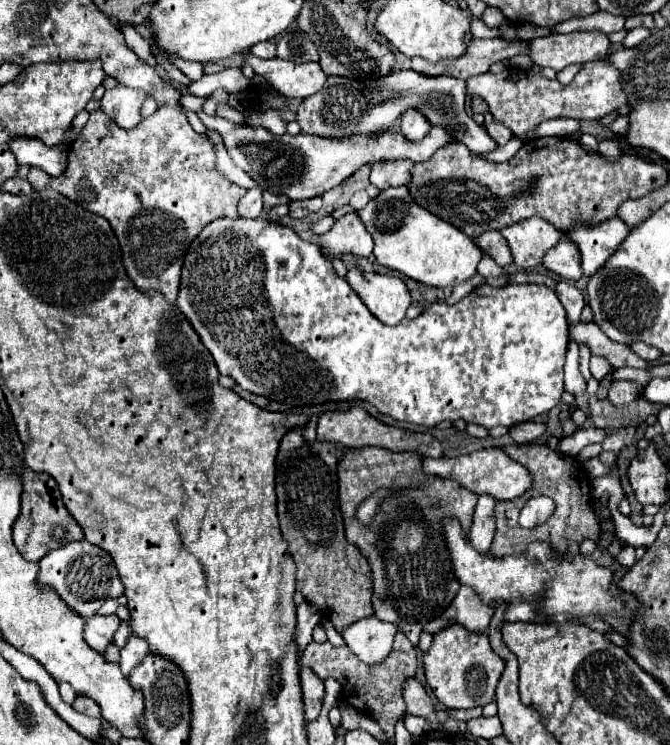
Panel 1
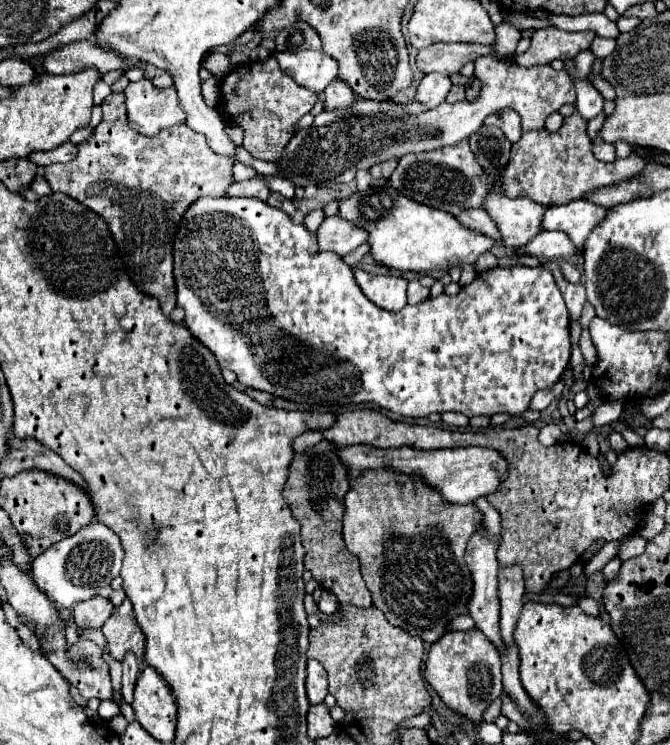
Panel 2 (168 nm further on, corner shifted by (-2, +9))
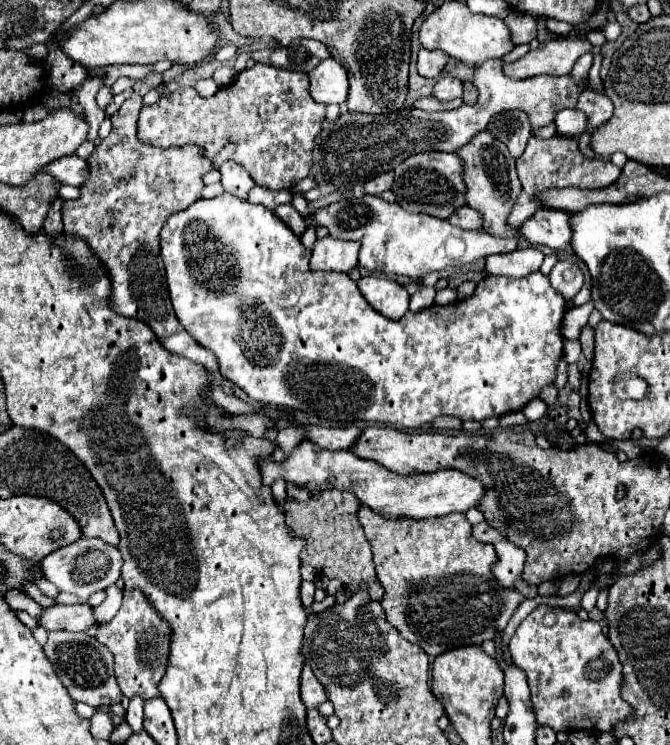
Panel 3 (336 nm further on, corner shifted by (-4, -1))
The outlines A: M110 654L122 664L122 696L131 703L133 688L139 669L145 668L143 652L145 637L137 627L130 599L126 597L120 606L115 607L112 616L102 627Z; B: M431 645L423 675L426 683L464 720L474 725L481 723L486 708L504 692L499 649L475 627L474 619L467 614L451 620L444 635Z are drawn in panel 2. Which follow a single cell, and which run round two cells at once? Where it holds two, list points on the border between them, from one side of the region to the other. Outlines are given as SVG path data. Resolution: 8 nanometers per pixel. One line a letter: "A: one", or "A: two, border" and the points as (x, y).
A: two, border (121, 660), (130, 650), (133, 651), (138, 658), (139, 668)
B: two, border (474, 627), (467, 630), (447, 631)

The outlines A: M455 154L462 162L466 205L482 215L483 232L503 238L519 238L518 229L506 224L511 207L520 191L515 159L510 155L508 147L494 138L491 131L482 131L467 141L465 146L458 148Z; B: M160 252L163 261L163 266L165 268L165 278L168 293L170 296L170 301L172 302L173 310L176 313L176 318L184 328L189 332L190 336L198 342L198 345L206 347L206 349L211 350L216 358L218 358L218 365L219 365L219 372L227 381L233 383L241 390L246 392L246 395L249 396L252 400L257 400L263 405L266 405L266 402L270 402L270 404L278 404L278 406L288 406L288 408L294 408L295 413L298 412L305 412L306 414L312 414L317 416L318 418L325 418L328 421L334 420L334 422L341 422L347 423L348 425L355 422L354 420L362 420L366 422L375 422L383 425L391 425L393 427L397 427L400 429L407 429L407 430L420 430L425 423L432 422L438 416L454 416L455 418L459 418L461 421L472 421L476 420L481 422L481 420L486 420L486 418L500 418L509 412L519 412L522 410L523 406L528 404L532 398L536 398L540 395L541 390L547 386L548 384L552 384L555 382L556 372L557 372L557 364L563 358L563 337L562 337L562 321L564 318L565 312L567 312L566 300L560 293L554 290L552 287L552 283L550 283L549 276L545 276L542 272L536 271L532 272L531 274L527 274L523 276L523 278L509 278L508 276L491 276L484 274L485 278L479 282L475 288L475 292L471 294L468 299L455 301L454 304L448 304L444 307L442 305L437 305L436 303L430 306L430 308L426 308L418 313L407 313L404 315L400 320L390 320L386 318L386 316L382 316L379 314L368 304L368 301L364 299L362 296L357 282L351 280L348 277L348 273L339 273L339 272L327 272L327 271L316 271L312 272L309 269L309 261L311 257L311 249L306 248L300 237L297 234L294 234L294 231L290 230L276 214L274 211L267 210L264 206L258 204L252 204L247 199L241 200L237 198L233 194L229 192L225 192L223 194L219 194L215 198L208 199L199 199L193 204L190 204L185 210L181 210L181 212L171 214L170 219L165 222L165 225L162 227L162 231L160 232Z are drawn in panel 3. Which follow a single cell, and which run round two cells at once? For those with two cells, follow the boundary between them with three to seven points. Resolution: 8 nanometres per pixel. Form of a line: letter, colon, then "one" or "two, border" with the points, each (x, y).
A: one
B: one

